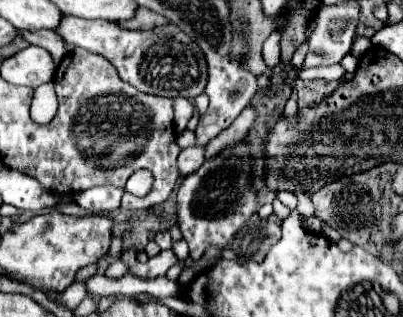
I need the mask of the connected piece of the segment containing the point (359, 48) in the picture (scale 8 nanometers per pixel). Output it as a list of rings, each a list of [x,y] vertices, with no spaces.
[[[356,35],[354,43],[352,43],[352,51],[350,51],[350,55],[354,55],[354,57],[362,57],[362,55],[368,51],[368,47],[372,47],[370,39]]]

